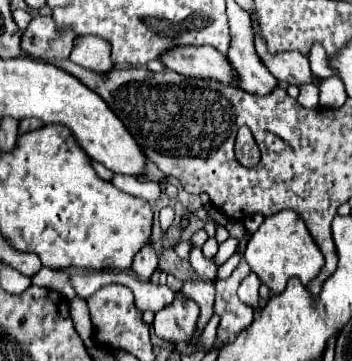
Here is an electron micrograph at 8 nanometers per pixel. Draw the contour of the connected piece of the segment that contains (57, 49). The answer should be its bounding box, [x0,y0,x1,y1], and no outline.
[22,17,76,59]

